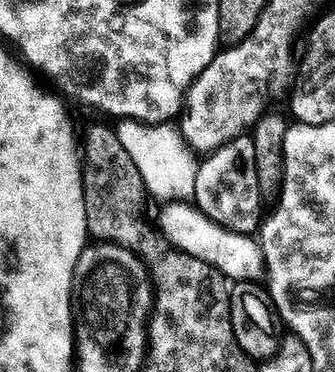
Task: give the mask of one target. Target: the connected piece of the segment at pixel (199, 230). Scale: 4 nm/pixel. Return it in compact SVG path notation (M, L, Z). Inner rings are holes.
M174 205L162 221L162 233L173 247L206 261L231 282L261 282L266 275L265 259L259 242L253 237L228 231L190 205Z

